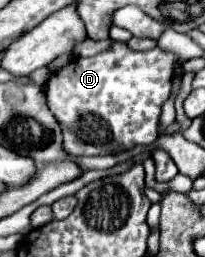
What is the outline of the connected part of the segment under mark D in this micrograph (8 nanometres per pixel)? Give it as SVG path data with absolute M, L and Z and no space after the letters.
M119 41L89 59L73 59L55 71L47 81L45 99L61 127L63 151L69 155L117 155L135 145L151 145L157 139L161 107L169 99L171 77L173 55L157 49L133 51Z

